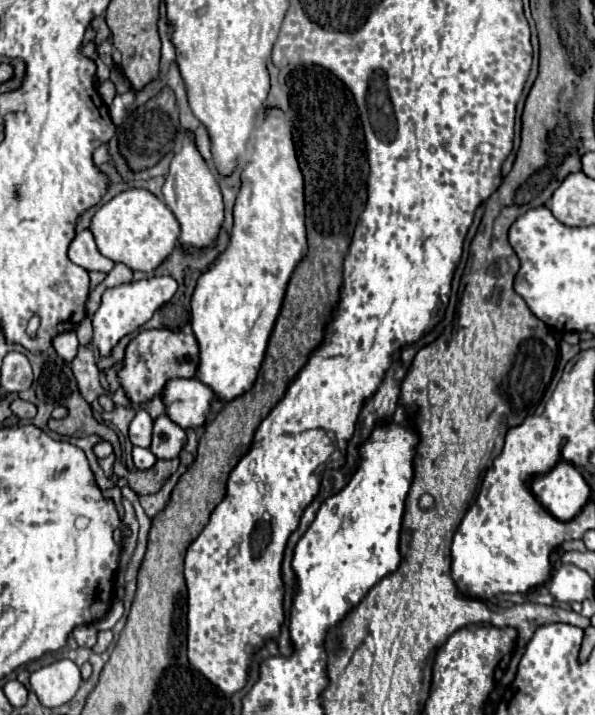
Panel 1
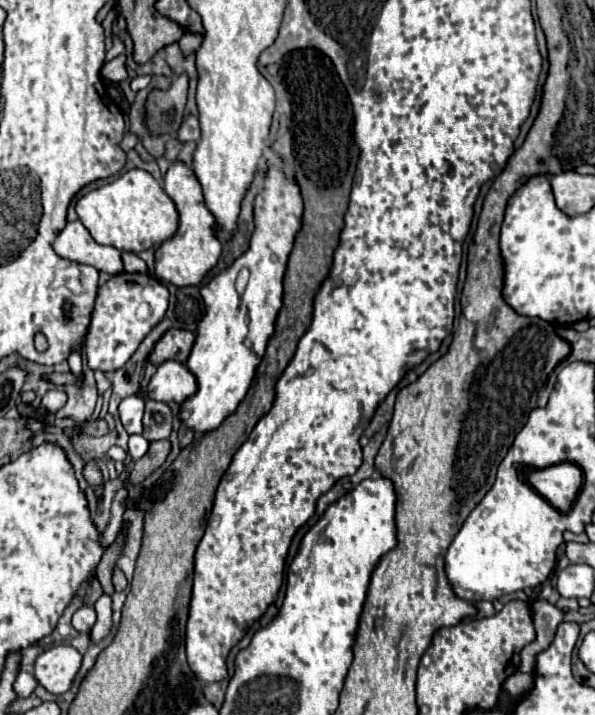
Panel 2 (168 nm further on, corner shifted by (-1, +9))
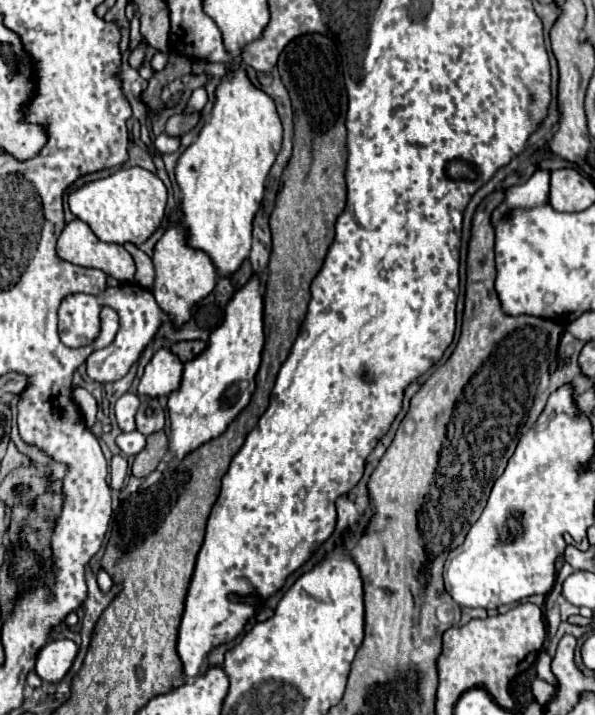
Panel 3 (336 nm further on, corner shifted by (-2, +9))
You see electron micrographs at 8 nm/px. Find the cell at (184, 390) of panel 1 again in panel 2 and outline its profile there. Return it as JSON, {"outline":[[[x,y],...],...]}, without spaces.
{"outline":[[[167,360],[159,364],[155,376],[149,382],[149,398],[159,402],[183,404],[197,392],[197,380],[185,364]]]}

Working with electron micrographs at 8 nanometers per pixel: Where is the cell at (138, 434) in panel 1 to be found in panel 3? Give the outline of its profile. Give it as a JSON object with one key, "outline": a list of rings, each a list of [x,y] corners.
{"outline":[[[126,392],[124,396],[120,396],[116,400],[116,406],[114,406],[114,414],[116,414],[116,422],[120,426],[122,432],[132,432],[136,430],[134,426],[134,416],[136,416],[136,410],[140,406],[140,400],[136,394],[130,394]]]}

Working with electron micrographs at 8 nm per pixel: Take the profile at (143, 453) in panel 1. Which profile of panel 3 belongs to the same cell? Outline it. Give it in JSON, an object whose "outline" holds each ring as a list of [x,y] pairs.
{"outline":[[[138,430],[134,432],[122,432],[118,438],[116,438],[116,446],[122,450],[122,454],[126,456],[136,456],[138,452],[142,452],[142,446],[146,446],[146,436],[140,434]]]}

